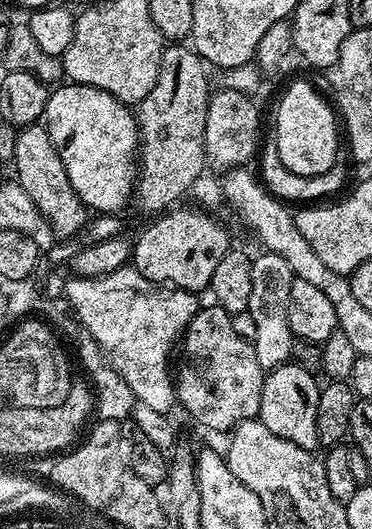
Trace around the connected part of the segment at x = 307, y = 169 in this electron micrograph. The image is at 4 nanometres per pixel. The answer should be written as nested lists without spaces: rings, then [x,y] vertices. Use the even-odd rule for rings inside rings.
[[[303,81],[289,86],[279,101],[279,110],[275,113],[273,140],[281,155],[281,163],[285,163],[289,171],[306,177],[329,171],[329,167],[333,167],[340,156],[341,129],[339,125],[335,126],[335,117],[337,121],[337,113],[335,115],[319,98],[319,93],[313,86],[306,85]]]

